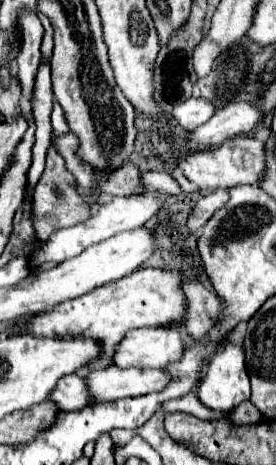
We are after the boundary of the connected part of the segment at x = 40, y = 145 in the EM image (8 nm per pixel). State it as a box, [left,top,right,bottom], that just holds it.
[27,59,54,191]

